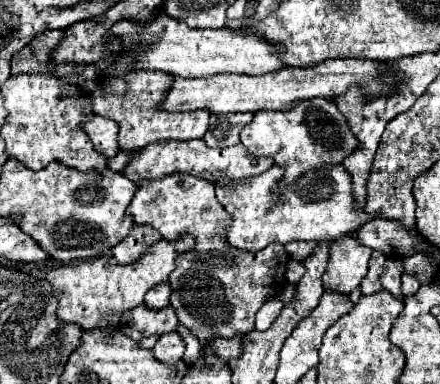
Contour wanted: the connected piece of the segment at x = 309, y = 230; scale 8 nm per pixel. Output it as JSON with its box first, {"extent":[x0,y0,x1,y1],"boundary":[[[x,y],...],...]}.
{"extent":[216,165,370,251],"boundary":[[[274,165],[256,177],[224,177],[216,181],[216,199],[222,203],[226,213],[232,215],[232,223],[226,233],[230,247],[242,251],[260,251],[274,241],[286,245],[290,241],[338,239],[370,221],[370,215],[354,205],[350,175],[342,165],[306,171],[294,183],[290,183],[290,187],[284,189],[282,199],[274,201],[274,189],[278,187],[278,181],[282,177],[282,167]]]}

